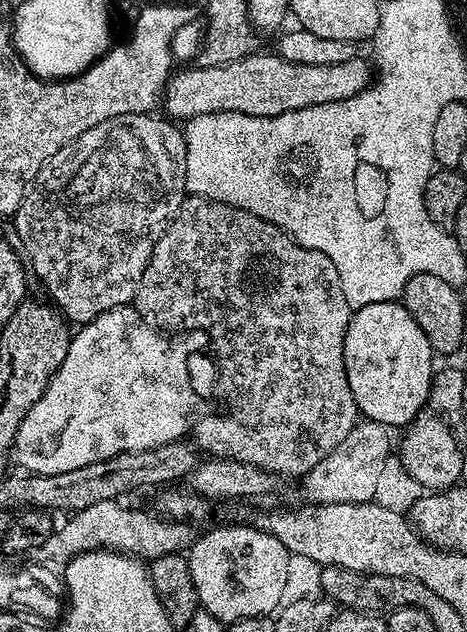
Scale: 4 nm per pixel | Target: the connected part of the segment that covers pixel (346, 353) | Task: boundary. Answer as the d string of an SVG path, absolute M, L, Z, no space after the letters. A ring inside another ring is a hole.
M371 303L350 316L343 343L343 363L362 418L390 427L409 426L423 403L427 403L435 372L433 361L435 354L431 343L427 343L427 335L423 335L423 327L411 319L404 304Z

